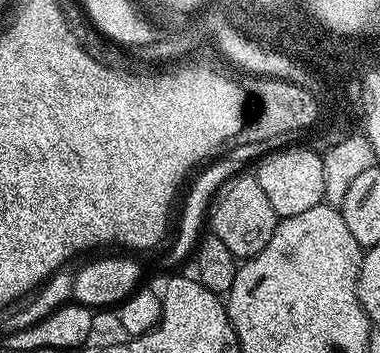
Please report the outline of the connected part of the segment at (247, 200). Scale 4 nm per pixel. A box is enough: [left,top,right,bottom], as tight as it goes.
[210,173,278,261]

